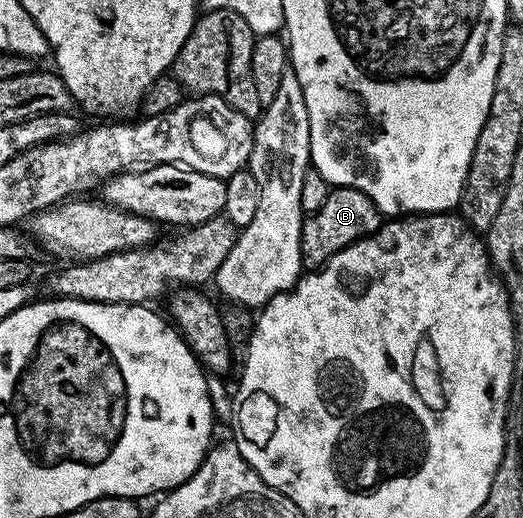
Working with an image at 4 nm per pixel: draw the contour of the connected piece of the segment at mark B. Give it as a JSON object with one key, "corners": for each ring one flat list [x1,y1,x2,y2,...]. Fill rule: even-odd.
{"corners":[[333,187,327,197,327,202,322,208,317,210,313,215,305,215,301,224,301,266,305,269,316,269,324,267,325,262,335,253,339,253,343,249,347,249,347,245,351,245,355,241,367,238,373,235,383,222,381,210,375,205,375,201,371,201,371,197,367,197,367,193,363,193,359,189,351,189,350,187]]}

